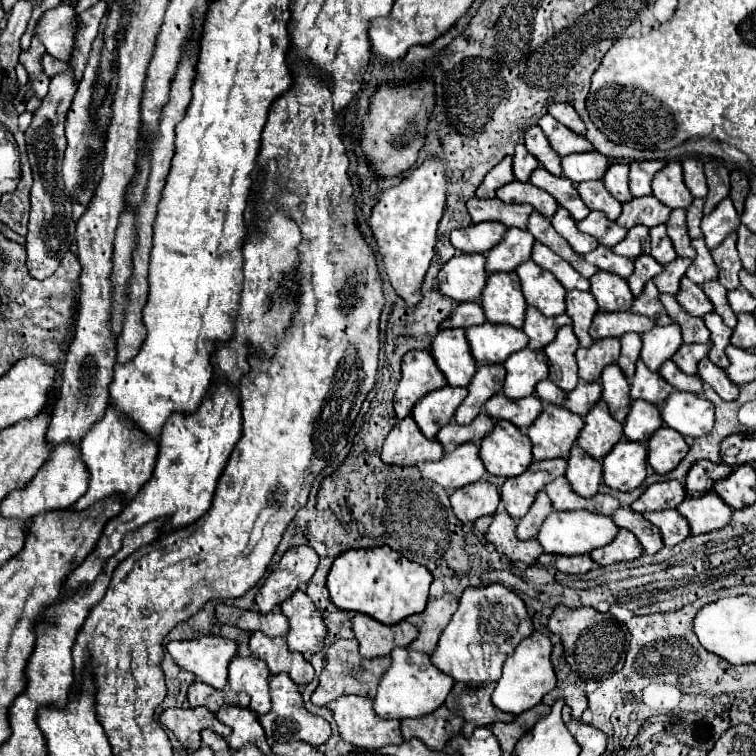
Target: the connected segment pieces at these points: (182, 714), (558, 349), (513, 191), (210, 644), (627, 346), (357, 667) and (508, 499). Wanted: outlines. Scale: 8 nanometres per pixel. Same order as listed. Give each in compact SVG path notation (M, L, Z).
M206 707L196 709L166 709L160 715L160 723L176 733L176 739L190 751L200 749L200 731L212 729L224 737L230 735L230 727L220 723Z
M572 325L560 327L556 339L544 347L550 365L550 379L564 391L572 391L578 385L578 365L574 359L578 347L580 345L572 331Z
M512 181L512 183L504 185L504 187L500 187L500 189L496 191L496 197L498 197L498 199L500 199L500 197L520 197L520 199L502 199L502 201L504 201L504 203L528 203L528 205L532 205L538 213L542 213L544 217L552 217L552 215L556 213L556 209L558 209L556 199L554 199L550 193L546 193L546 191L538 189L538 187L534 187L532 183Z
M198 637L192 641L170 641L168 653L184 669L214 689L228 683L228 663L236 655L236 643L226 637Z
M626 333L626 335L620 337L620 343L622 343L622 351L620 351L618 365L624 371L624 375L630 379L634 375L634 365L636 365L638 357L640 357L642 341L640 341L638 333Z
M338 639L330 645L326 657L324 657L324 669L320 673L320 683L316 691L312 693L312 703L314 705L328 705L330 701L336 701L342 695L360 695L374 699L376 697L376 687L380 677L386 673L390 667L390 657L380 657L380 659L364 659L358 653L358 641L356 639Z
M546 459L546 461L532 461L528 471L524 471L518 477L506 479L502 485L502 501L506 505L506 511L514 519L522 519L528 509L532 507L536 493L542 491L552 479L566 473L566 461L564 459Z

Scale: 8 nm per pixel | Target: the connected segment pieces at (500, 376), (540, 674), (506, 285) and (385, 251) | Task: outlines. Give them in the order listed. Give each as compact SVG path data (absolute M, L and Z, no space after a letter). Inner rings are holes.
M482 365L478 367L476 375L472 377L468 389L466 399L460 403L454 419L460 425L468 425L472 423L472 419L480 413L482 405L496 393L502 391L504 385L504 365Z
M534 631L528 639L524 639L516 651L506 659L504 669L502 669L502 679L498 681L494 695L492 695L492 703L506 711L506 713L514 713L520 715L532 707L536 707L542 697L552 691L556 687L556 675L550 663L550 651L552 651L552 643L548 639L548 635Z
M514 271L488 275L480 305L490 323L506 323L520 329L525 320L526 299L518 275Z
M430 157L418 169L410 171L408 177L400 181L400 185L386 189L380 195L380 201L376 203L368 219L388 281L392 289L406 301L408 307L414 307L422 299L420 287L434 257L436 229L442 219L444 205L446 205L446 169L440 159Z

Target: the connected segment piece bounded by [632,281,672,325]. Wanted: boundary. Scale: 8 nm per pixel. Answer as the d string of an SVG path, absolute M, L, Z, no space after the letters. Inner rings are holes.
M648 281L646 287L644 287L644 291L640 293L640 297L634 299L632 311L650 317L656 325L668 325L668 323L672 323L672 319L670 319L668 313L664 311L664 305L660 303L658 295L660 295L660 293L658 293L656 285L654 285L652 281Z

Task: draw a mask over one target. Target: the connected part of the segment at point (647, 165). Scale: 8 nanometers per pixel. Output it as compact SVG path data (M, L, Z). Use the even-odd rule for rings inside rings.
M632 161L630 163L630 191L634 197L650 195L650 183L656 171L660 171L666 161Z

